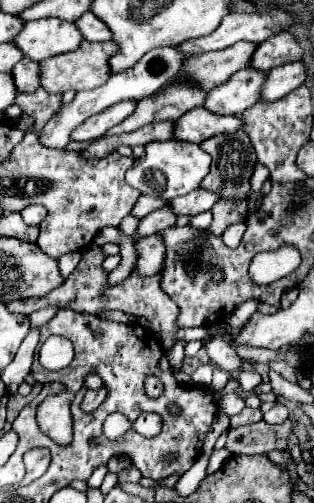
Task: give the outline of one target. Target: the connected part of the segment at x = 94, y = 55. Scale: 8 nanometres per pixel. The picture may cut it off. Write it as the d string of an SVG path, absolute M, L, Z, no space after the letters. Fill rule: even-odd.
M84 41L82 47L78 47L72 53L64 53L64 55L54 55L52 59L44 59L44 63L40 63L42 69L42 87L54 93L64 93L64 91L84 91L84 89L94 89L106 83L106 79L112 75L110 63L108 59L112 59L112 55L116 55L118 51L118 43L90 43Z

